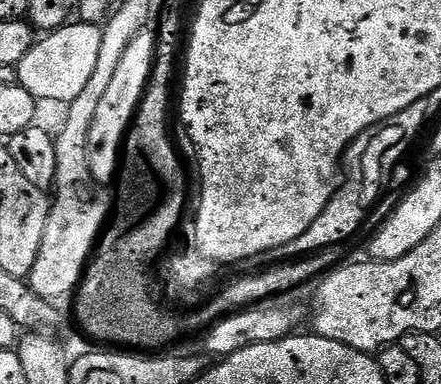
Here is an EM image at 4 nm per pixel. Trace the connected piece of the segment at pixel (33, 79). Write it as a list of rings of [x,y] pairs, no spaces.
[[[71,21],[57,30],[36,38],[35,43],[21,57],[19,68],[20,87],[24,87],[37,101],[47,103],[72,103],[84,91],[85,85],[97,69],[97,57],[101,54],[103,27],[97,23]]]

